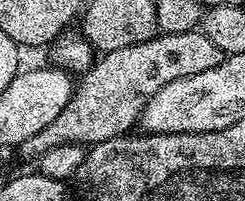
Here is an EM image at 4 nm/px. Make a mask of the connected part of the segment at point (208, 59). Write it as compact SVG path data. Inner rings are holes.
M201 30L186 32L185 34L169 34L164 32L153 37L151 41L138 42L137 45L122 46L122 48L113 50L106 54L100 55L86 69L87 78L83 86L72 95L71 101L45 126L45 130L37 130L33 138L29 138L22 146L21 152L31 158L38 158L45 154L53 146L65 146L66 144L81 144L84 146L94 146L111 140L114 136L122 136L128 133L134 123L140 121L143 108L169 82L177 78L189 78L193 74L201 74L204 70L213 70L225 59L225 53Z

